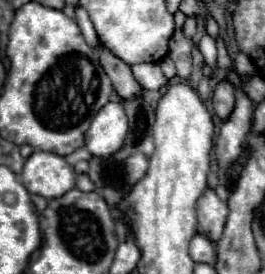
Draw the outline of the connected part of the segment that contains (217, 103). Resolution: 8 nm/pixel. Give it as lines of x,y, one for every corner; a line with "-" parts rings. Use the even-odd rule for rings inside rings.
221,80
213,92
213,108
221,120
227,120
235,108
235,86
229,80

